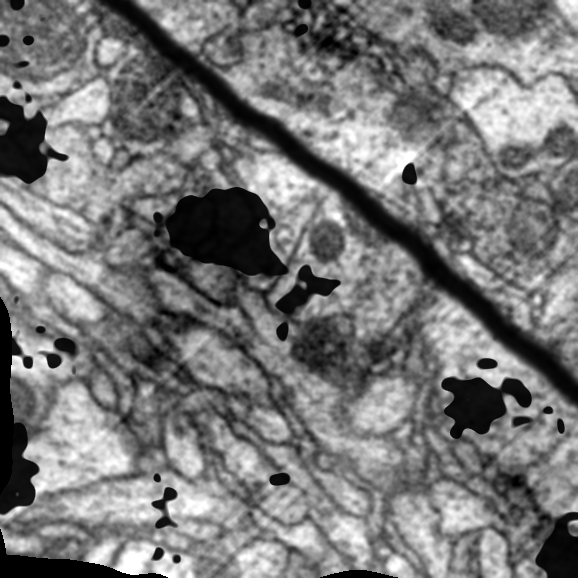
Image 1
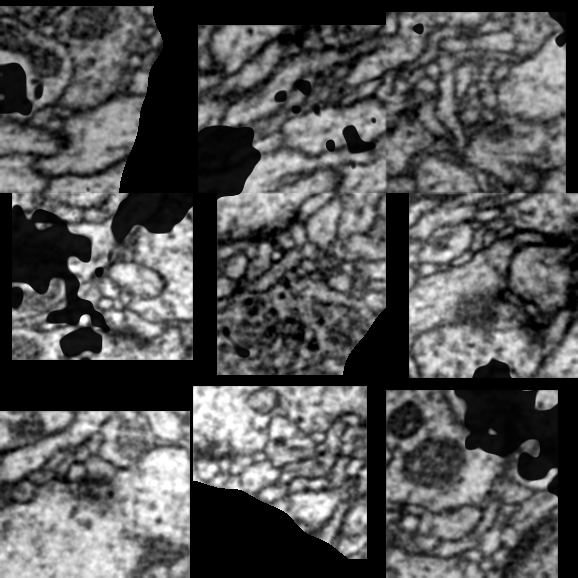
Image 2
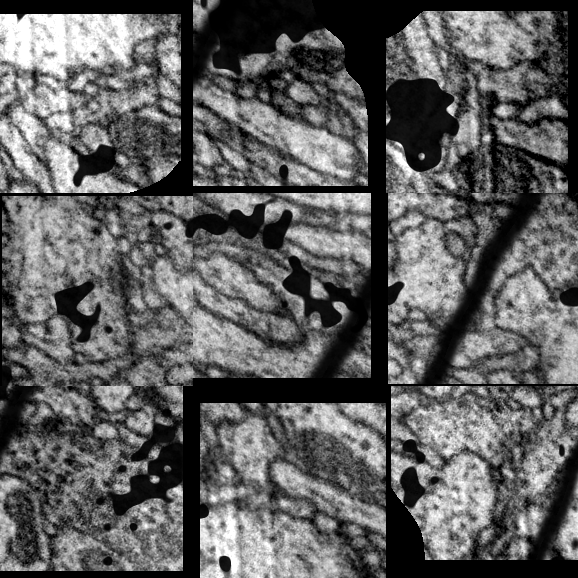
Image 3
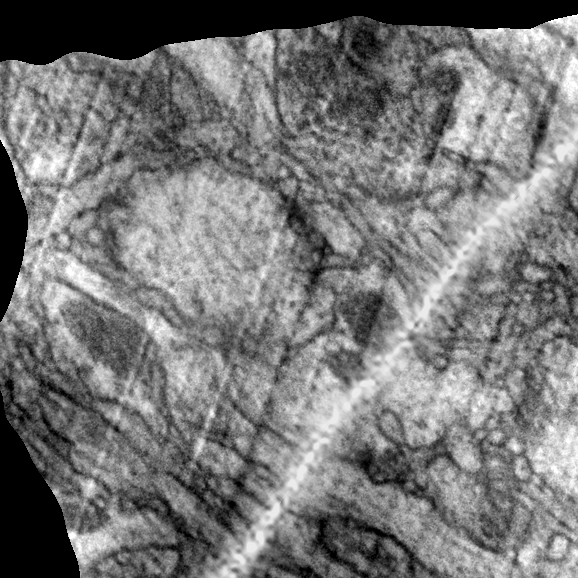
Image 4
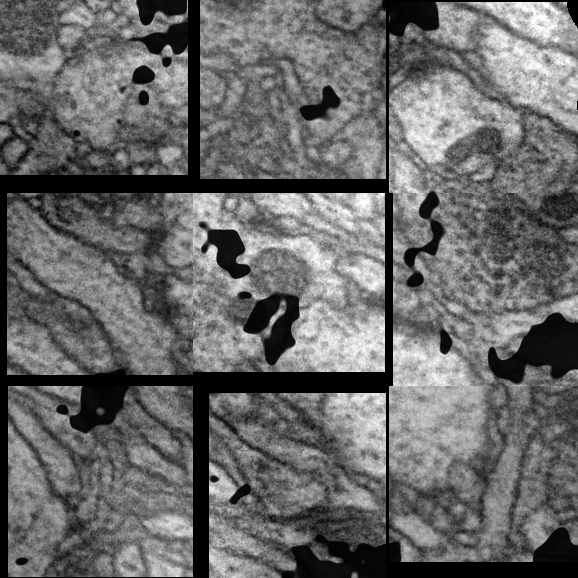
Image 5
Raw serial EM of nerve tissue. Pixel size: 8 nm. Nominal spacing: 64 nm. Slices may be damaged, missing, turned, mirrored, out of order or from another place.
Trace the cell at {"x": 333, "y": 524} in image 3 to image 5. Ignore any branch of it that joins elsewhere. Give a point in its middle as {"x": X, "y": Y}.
{"x": 398, "y": 502}

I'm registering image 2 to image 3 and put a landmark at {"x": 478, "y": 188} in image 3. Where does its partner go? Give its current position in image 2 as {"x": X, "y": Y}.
{"x": 32, "y": 297}

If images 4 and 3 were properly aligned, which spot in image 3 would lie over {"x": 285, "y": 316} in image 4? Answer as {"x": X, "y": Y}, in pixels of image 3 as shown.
{"x": 543, "y": 297}

